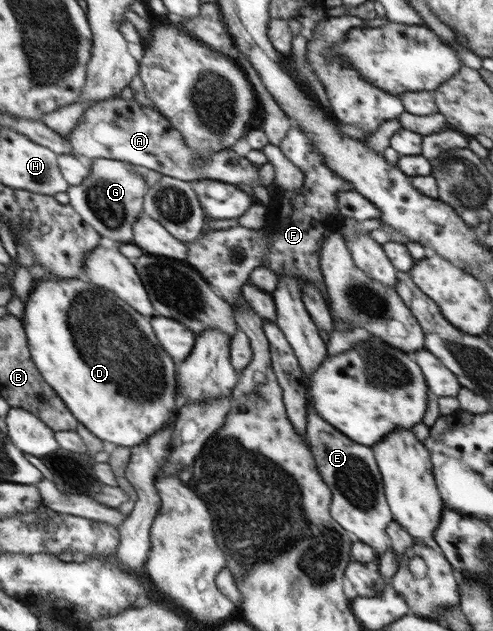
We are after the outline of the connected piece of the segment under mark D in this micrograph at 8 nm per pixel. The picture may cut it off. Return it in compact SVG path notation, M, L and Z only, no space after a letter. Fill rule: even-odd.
M46 276L39 280L34 281L35 288L29 294L26 305L26 318L24 323L29 334L30 346L32 350L33 358L36 360L37 366L44 373L45 378L49 381L49 384L53 385L65 402L72 409L73 413L77 415L77 418L83 425L87 425L95 435L99 436L101 440L107 440L107 442L113 442L113 444L119 444L119 447L135 447L143 442L146 442L148 438L157 434L157 431L164 430L165 426L168 426L169 422L172 422L173 418L176 418L180 408L178 407L177 397L177 382L176 375L177 368L176 362L172 360L172 356L165 351L162 344L159 344L159 340L155 338L153 330L151 330L151 324L147 317L139 312L135 312L129 304L125 304L121 298L117 298L113 292L105 292L105 288L93 284L93 282L87 282L87 280L63 280L55 276ZM95 324L99 326L101 334L95 334Z

